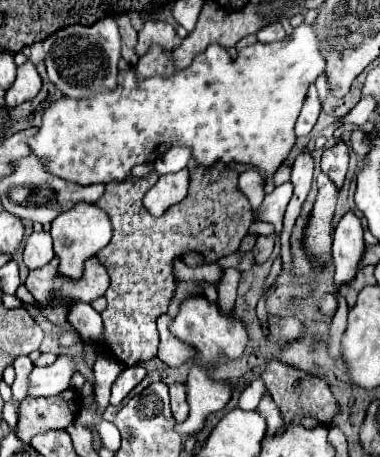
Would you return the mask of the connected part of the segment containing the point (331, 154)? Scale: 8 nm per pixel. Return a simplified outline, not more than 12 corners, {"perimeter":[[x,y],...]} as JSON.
{"perimeter":[[339,140],[323,152],[321,172],[341,190],[349,148]]}

